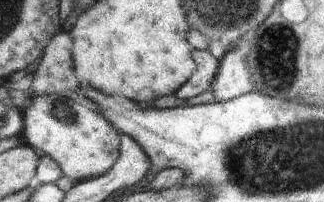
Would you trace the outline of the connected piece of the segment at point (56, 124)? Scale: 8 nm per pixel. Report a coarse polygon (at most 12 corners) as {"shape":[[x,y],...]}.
{"shape":[[34,94],[25,140],[75,183],[119,158],[101,113],[65,95]]}

